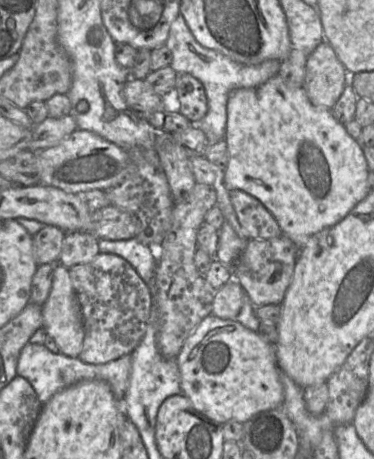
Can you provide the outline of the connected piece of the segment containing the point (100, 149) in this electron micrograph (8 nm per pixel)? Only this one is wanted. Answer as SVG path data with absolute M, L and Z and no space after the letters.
M77 129L61 143L37 152L40 184L62 189L67 193L89 190L108 190L121 184L129 176L129 156L125 149L88 130Z

